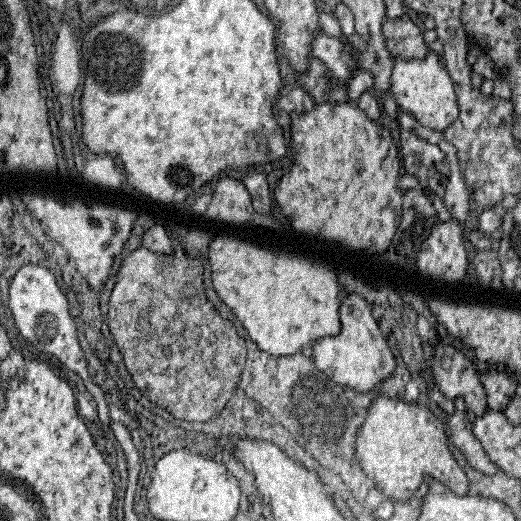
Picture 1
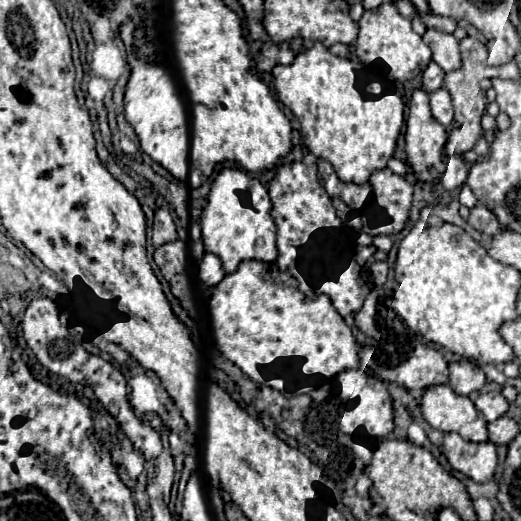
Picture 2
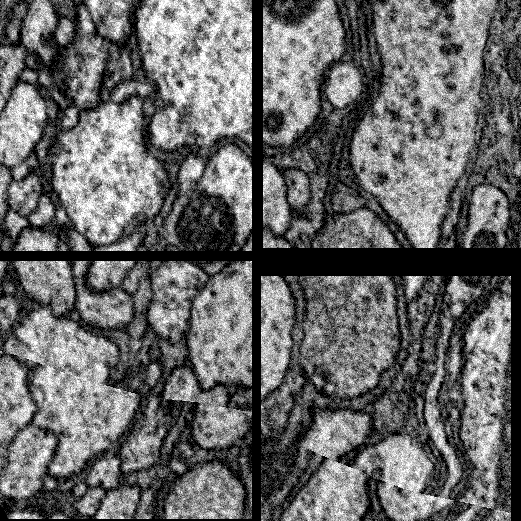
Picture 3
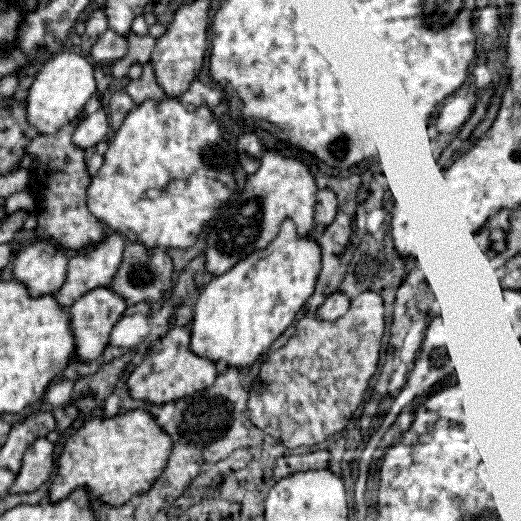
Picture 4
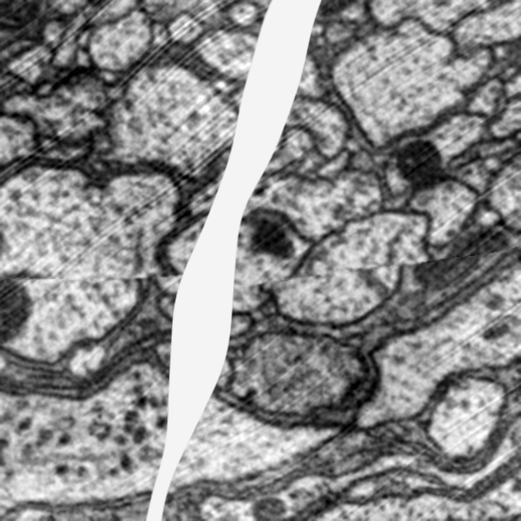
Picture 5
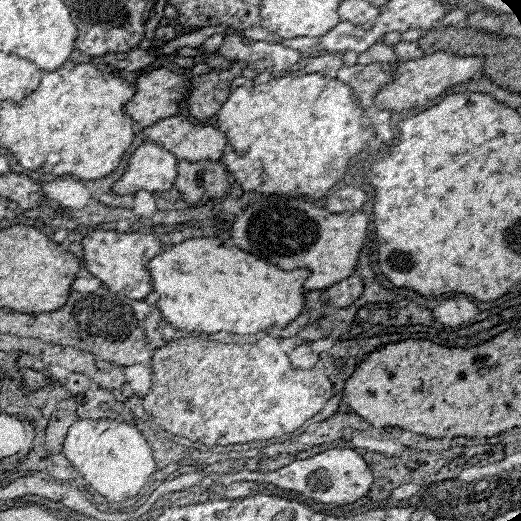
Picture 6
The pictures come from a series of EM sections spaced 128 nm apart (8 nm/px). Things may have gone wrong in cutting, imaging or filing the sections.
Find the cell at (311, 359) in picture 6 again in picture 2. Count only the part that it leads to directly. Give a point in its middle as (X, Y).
(164, 227)

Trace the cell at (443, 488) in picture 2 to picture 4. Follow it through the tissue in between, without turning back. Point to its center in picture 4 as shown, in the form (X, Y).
(117, 457)

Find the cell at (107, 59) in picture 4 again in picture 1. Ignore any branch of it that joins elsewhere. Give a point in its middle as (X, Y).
(402, 39)

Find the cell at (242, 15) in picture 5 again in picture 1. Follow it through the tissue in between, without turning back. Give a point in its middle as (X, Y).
(488, 222)

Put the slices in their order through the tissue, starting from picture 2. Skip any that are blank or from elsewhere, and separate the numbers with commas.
2, 5, 3, 1, 6, 4

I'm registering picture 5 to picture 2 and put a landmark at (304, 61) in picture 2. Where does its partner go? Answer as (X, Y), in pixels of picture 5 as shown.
(106, 130)

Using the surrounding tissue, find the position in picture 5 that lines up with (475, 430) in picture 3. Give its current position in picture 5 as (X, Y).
(423, 504)

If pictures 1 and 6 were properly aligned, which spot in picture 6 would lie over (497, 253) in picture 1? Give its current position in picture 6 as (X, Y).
(145, 44)

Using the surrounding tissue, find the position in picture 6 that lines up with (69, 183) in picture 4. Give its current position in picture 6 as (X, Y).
(224, 70)

